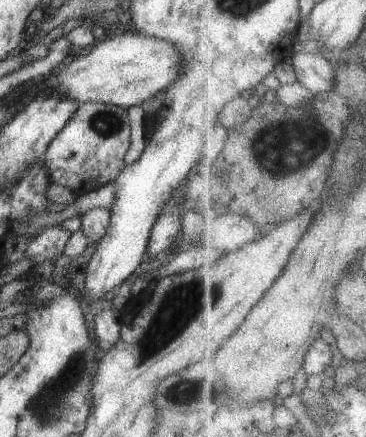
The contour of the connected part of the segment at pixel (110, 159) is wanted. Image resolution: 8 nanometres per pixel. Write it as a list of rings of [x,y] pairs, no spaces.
[[[94,101],[80,103],[44,153],[43,161],[50,169],[51,184],[65,186],[76,196],[107,185],[124,170],[125,154],[130,143],[131,126],[127,109]]]

